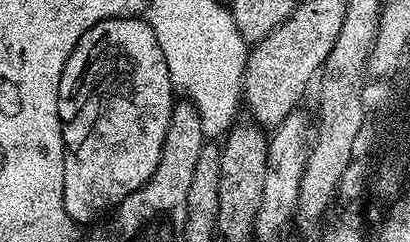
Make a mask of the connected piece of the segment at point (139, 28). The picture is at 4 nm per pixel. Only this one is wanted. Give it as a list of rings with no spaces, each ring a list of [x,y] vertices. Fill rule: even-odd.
[[[123,17],[121,19],[101,19],[96,25],[92,25],[92,29],[88,29],[88,33],[84,33],[84,37],[80,37],[80,41],[74,44],[74,48],[68,53],[66,64],[64,65],[64,73],[60,77],[60,89],[58,90],[58,116],[62,122],[62,144],[66,152],[64,153],[64,209],[68,209],[68,217],[72,217],[72,221],[79,225],[85,223],[93,224],[95,221],[101,220],[107,213],[113,212],[120,201],[124,201],[124,197],[128,197],[136,189],[143,187],[152,177],[152,173],[156,171],[156,165],[160,163],[160,153],[164,149],[164,133],[168,133],[168,121],[172,117],[172,109],[176,102],[176,88],[170,74],[168,73],[168,61],[164,57],[164,53],[160,49],[160,41],[156,41],[156,33],[152,33],[149,23],[142,17]]]

